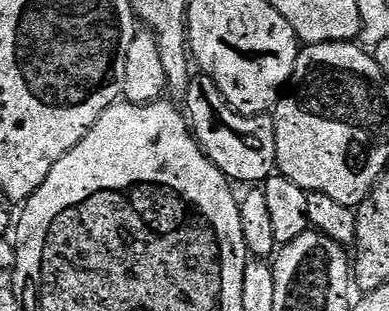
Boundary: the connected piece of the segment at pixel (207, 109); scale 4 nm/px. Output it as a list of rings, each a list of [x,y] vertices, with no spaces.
[[[196,76],[183,91],[183,109],[200,149],[233,183],[263,184],[273,177],[276,165],[274,121],[268,114],[240,114],[206,76]]]

